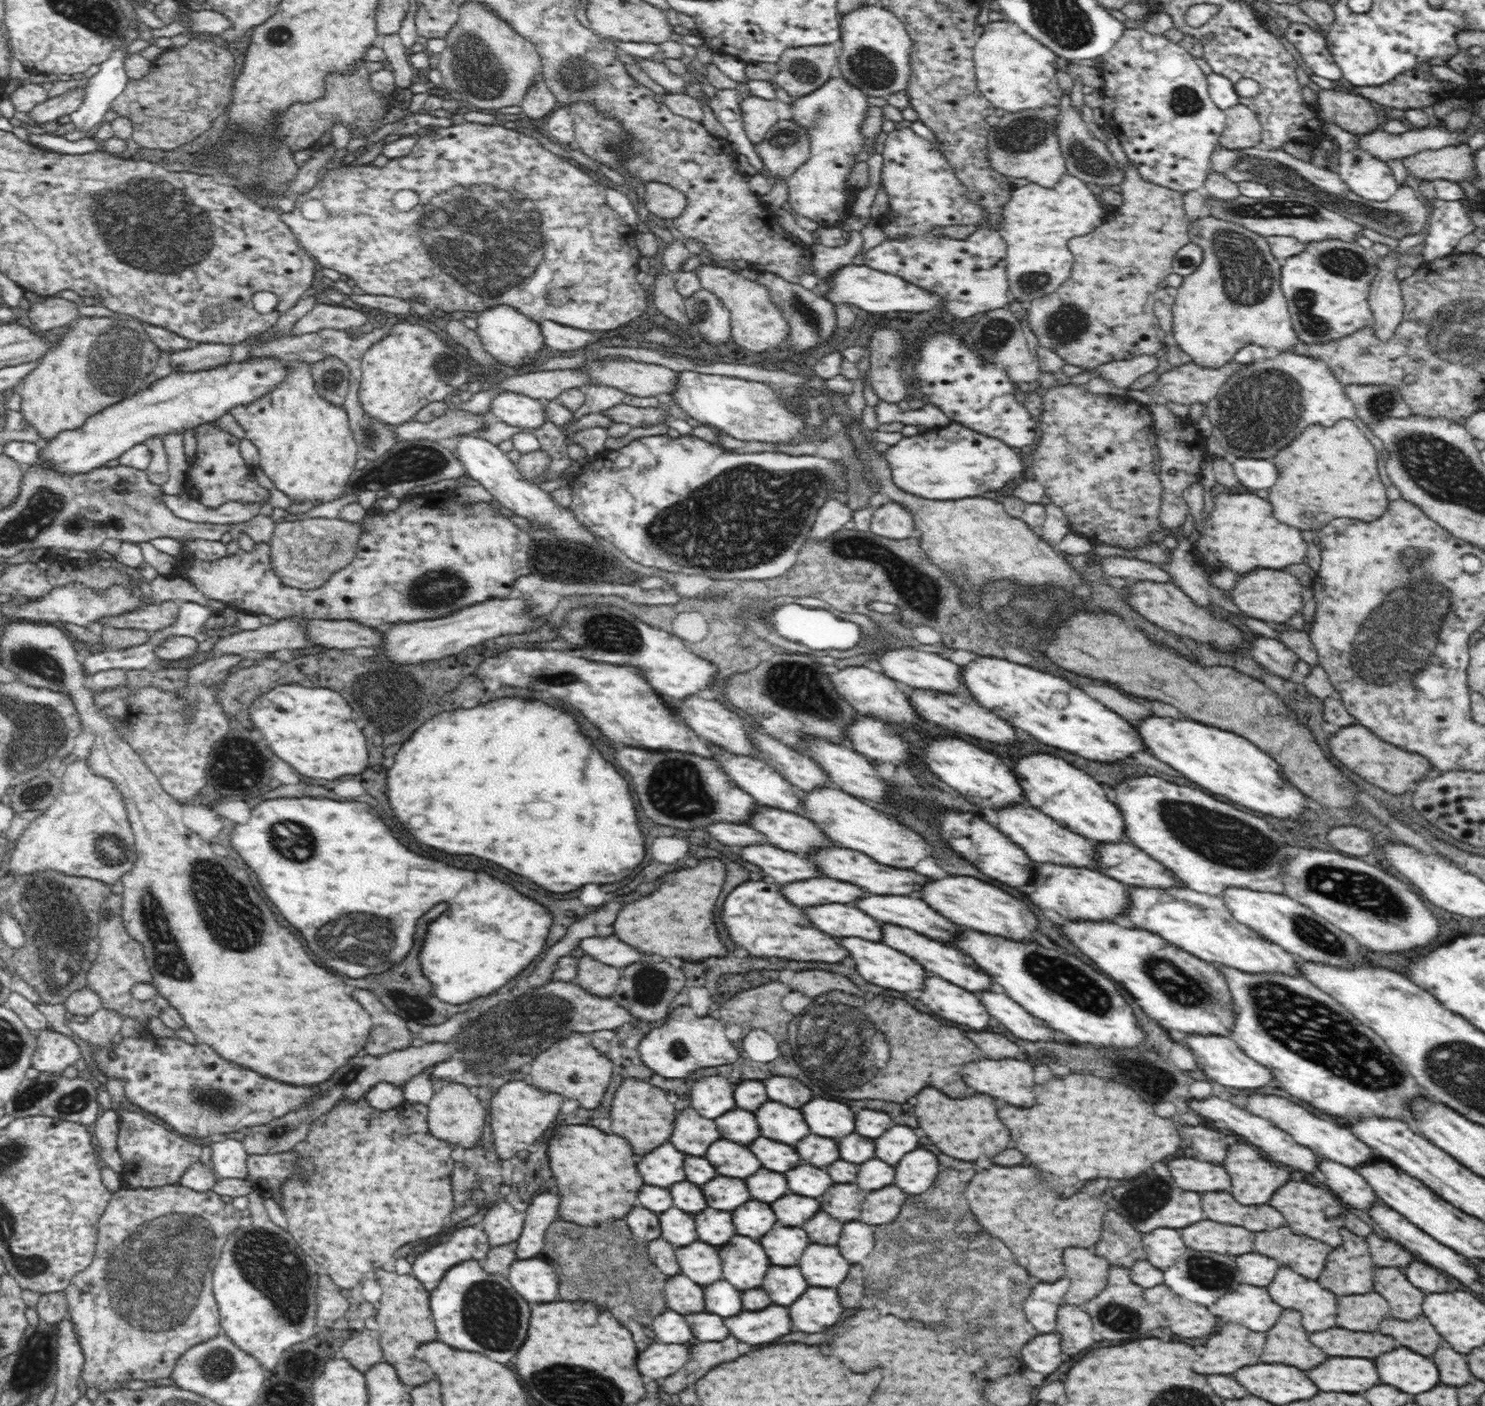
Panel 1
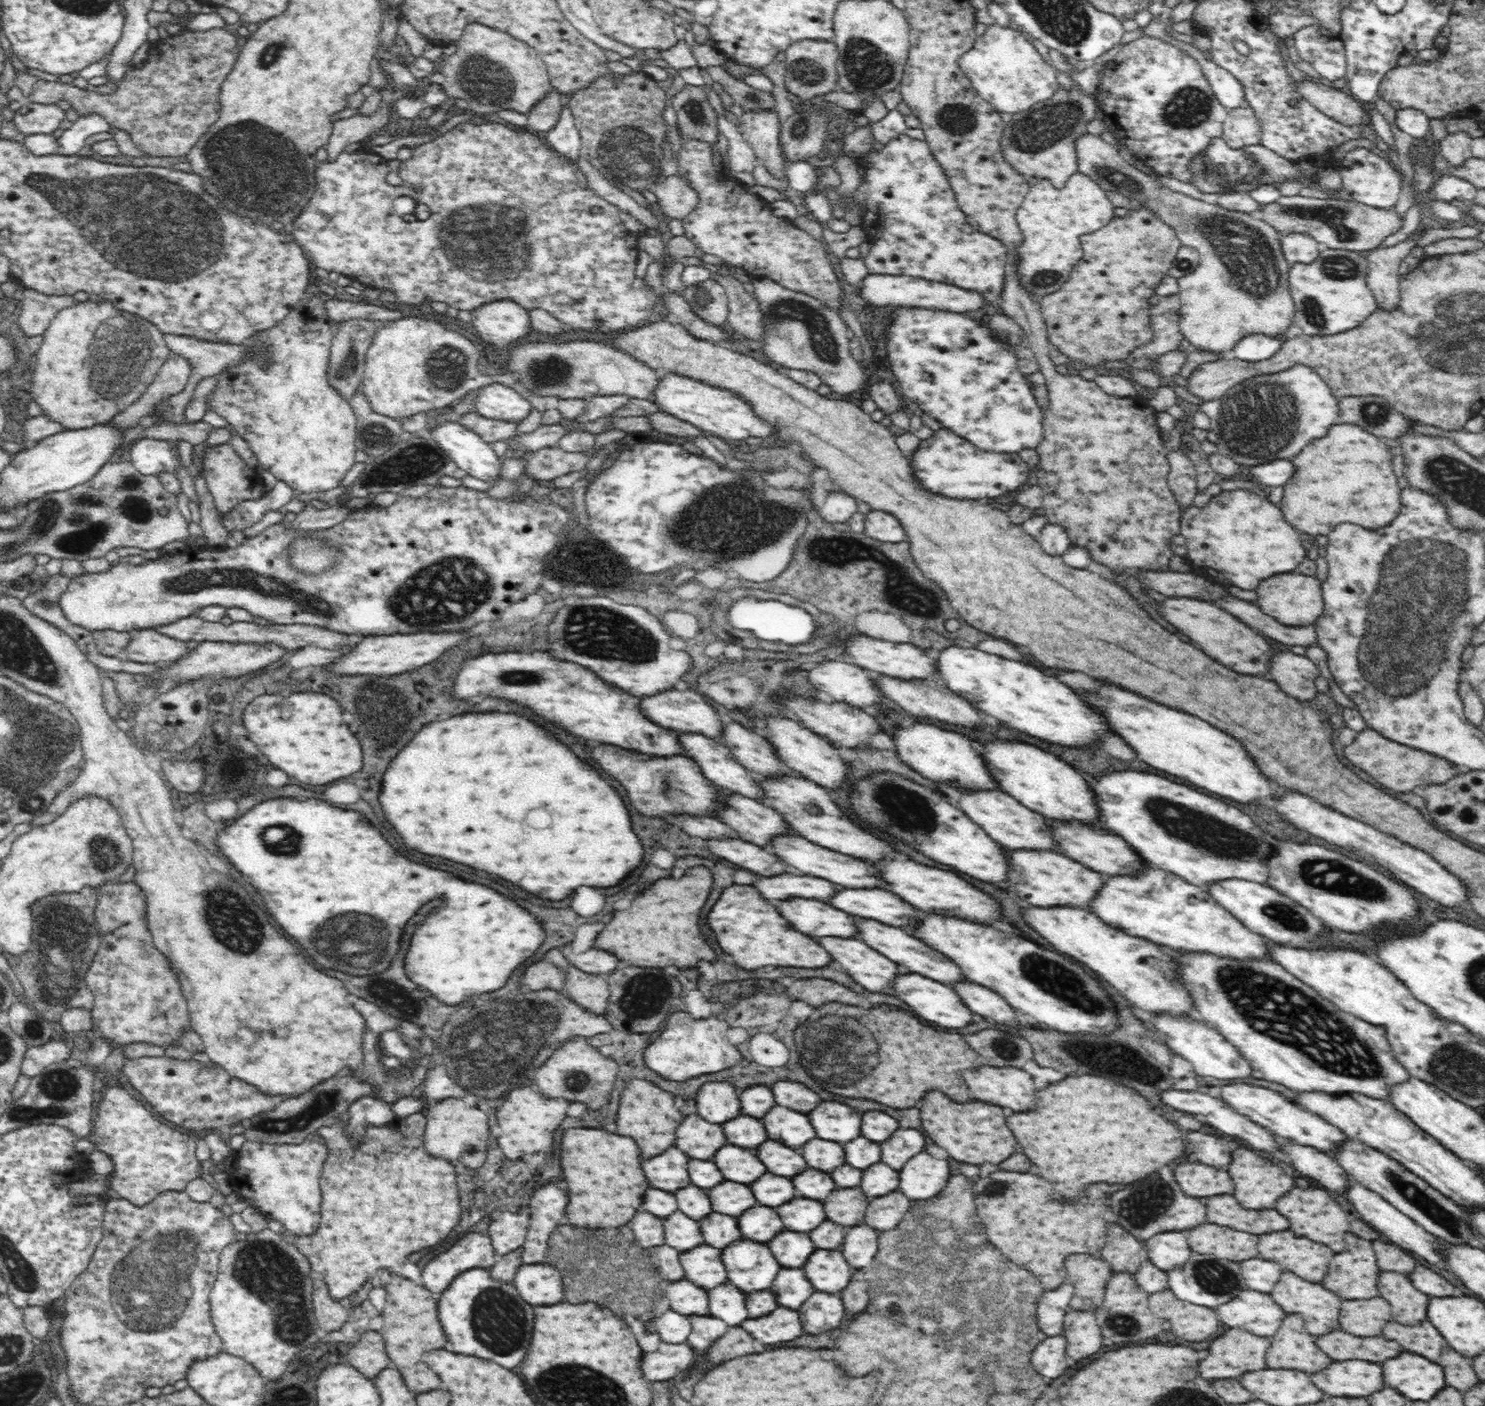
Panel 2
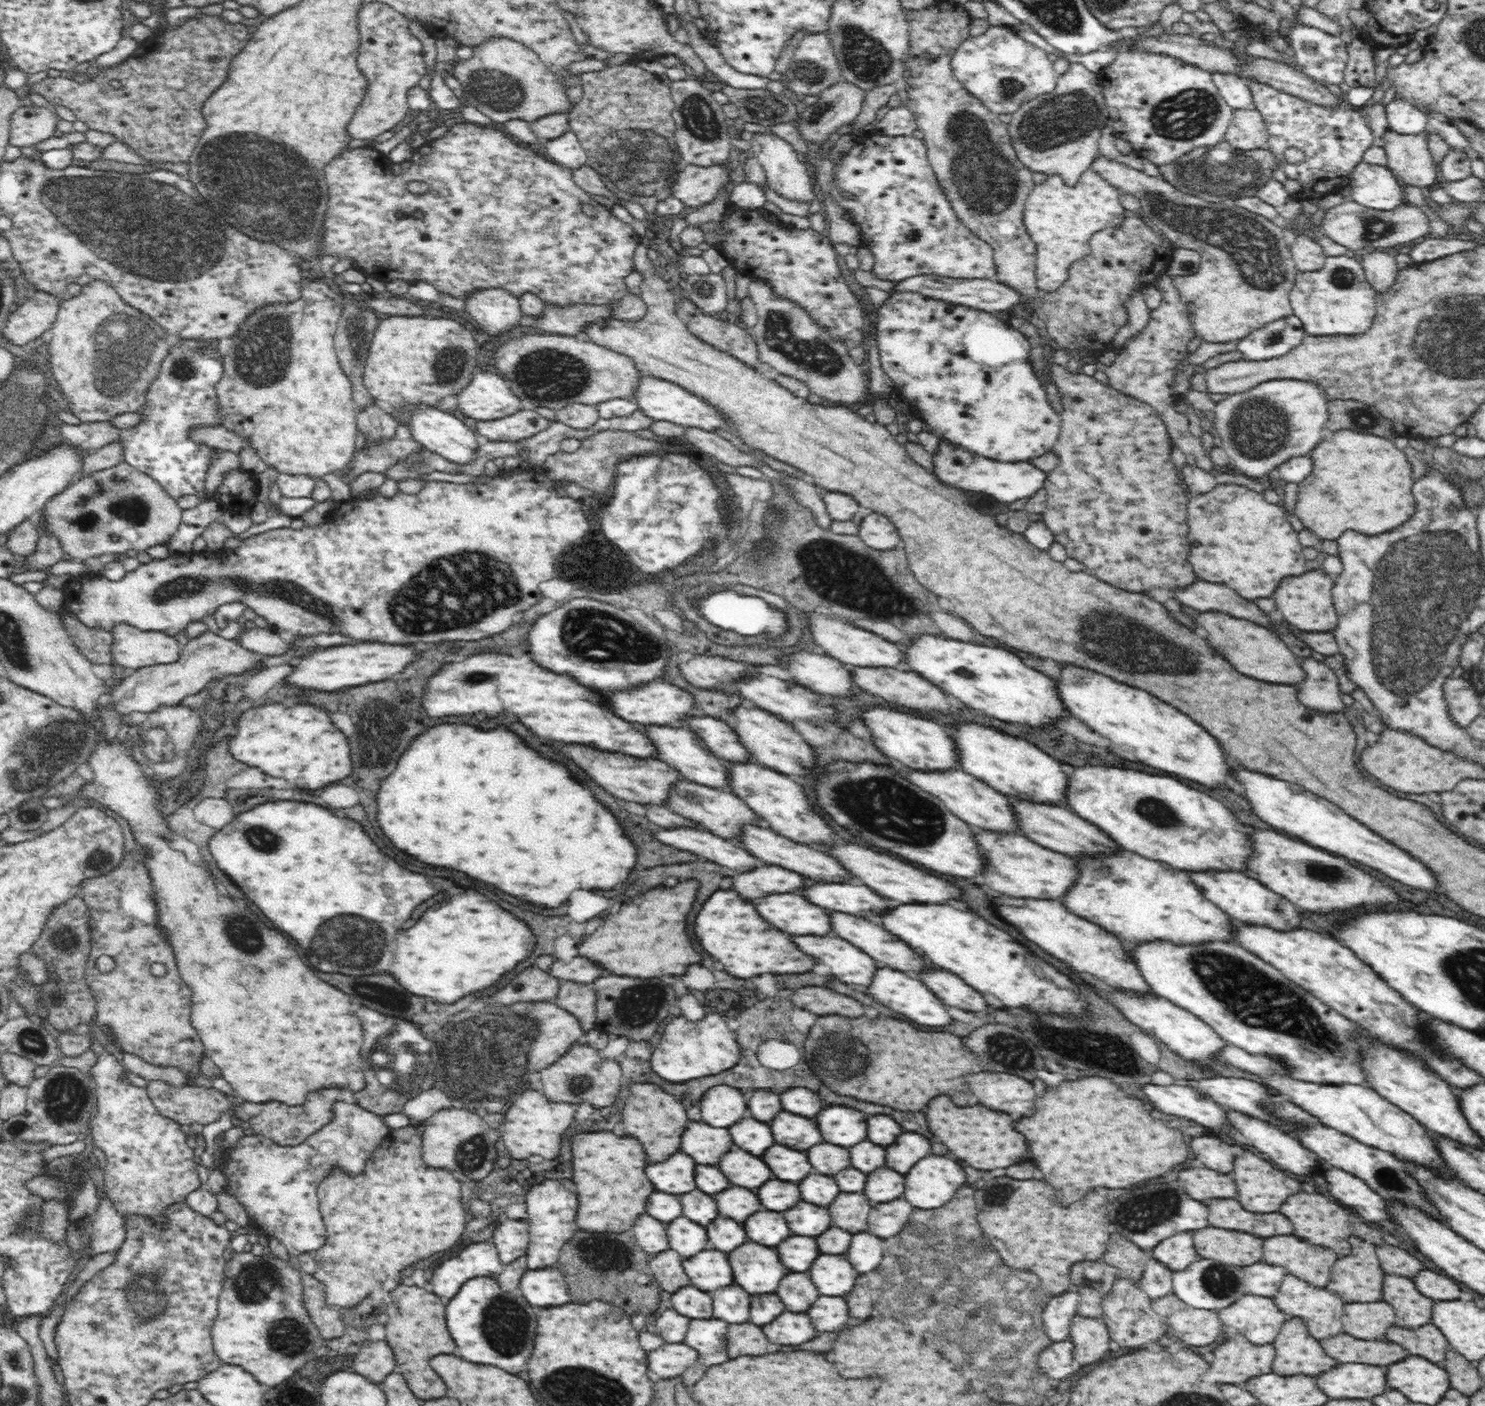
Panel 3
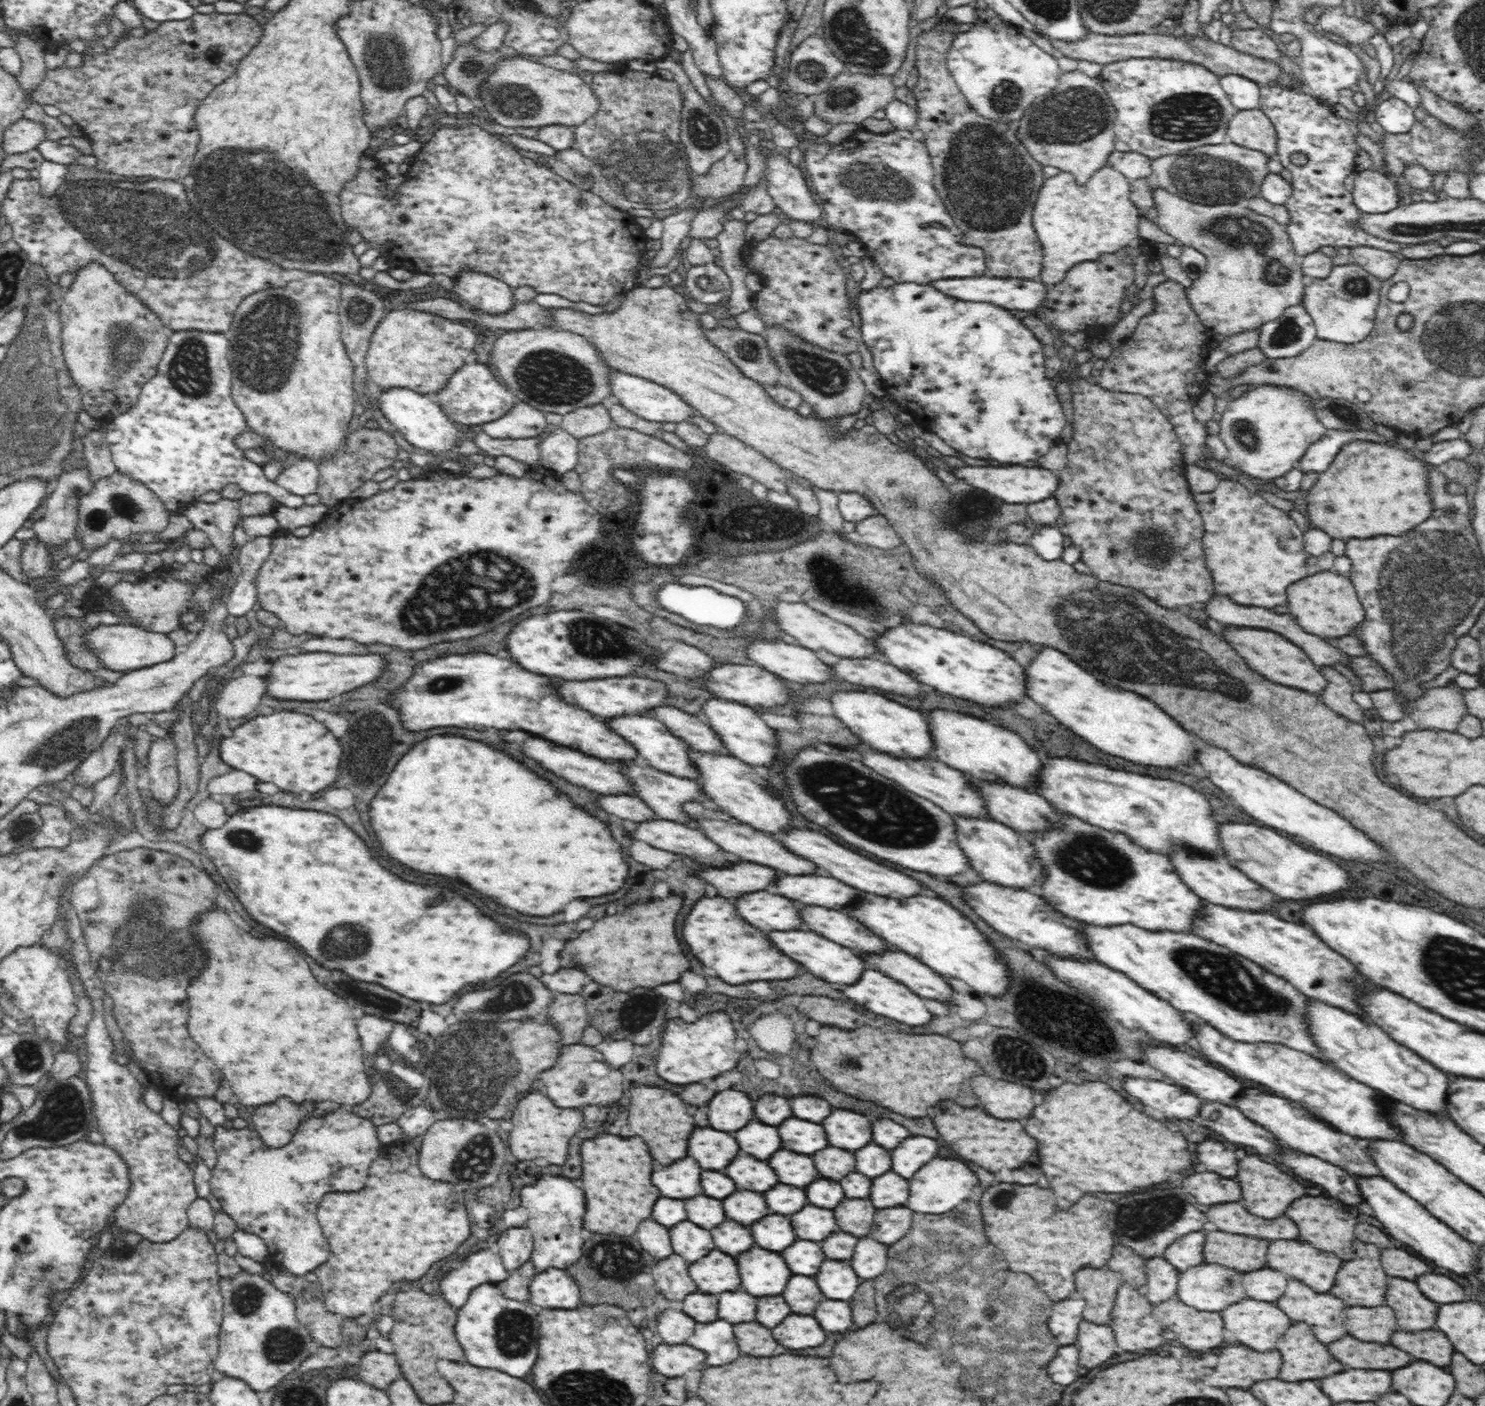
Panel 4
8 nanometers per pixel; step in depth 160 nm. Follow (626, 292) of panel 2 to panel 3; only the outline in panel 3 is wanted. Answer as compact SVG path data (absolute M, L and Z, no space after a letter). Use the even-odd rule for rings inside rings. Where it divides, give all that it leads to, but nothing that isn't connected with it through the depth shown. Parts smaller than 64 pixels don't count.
M460 123L445 128L445 133L438 140L417 147L412 153L410 166L402 170L401 174L392 173L391 165L376 149L370 147L357 147L347 149L344 154L325 168L326 185L328 185L328 204L325 212L325 247L322 248L322 256L334 256L337 260L350 258L352 260L352 274L356 278L370 276L376 280L387 283L388 281L402 280L409 285L424 282L432 285L442 294L454 298L466 300L475 290L482 289L506 289L506 291L520 296L524 293L532 293L540 297L544 304L563 307L566 305L593 304L606 306L610 309L610 317L616 320L637 321L647 311L646 303L641 295L632 294L625 284L627 276L634 271L634 253L639 243L639 236L633 229L614 217L607 203L582 190L573 179L571 168L562 166L554 161L545 159L529 147L524 147L514 142L498 129L490 125L477 125L476 123ZM412 180L420 180L430 185L431 191L422 195L411 194L406 189L406 184ZM582 205L593 205L599 213L587 217L582 211ZM420 210L424 215L422 220L416 220L409 216L401 217L400 214Z

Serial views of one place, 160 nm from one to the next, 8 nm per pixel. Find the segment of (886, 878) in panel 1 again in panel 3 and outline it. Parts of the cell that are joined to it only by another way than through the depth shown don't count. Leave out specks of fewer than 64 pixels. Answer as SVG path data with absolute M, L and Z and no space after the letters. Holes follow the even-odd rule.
M744 825L744 834L742 834L742 846L754 854L756 858L768 862L768 864L776 864L782 868L788 868L792 872L798 872L802 876L808 876L812 880L820 880L820 882L830 882L830 880L842 880L842 884L846 882L846 874L842 872L842 868L838 868L836 860L832 856L826 856L824 852L812 850L804 844L796 844L792 840L786 840L784 836L778 836L772 830L766 828L758 828L758 826Z

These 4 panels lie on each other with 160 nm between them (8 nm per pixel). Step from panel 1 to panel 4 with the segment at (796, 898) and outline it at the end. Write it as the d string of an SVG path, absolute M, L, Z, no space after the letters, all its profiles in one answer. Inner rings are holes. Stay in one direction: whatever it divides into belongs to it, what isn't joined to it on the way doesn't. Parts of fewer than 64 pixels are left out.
M740 862L732 868L708 868L702 870L700 876L716 886L718 894L724 898L738 898L746 892L758 892L766 890L770 884L774 884L774 876L778 876L772 868Z

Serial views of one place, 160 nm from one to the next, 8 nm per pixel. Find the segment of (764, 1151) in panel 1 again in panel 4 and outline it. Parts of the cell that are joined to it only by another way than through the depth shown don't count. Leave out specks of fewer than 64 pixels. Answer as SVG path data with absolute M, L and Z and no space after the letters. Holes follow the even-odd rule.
M778 1150L770 1158L770 1166L774 1168L782 1184L792 1184L798 1188L804 1188L808 1186L808 1182L820 1178L810 1156L802 1156L788 1150Z

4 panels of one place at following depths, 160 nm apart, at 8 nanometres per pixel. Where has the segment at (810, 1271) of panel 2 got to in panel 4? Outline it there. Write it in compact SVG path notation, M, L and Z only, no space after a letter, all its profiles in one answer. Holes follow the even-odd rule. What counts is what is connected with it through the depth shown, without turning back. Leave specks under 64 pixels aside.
M825 1259L816 1276L820 1290L832 1300L852 1299L861 1281L849 1260Z

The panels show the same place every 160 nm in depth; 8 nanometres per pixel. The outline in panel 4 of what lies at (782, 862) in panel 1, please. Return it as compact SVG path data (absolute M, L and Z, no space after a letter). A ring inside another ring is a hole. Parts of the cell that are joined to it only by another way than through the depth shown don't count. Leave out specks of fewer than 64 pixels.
M652 820L640 824L640 828L630 836L636 840L644 840L650 846L670 850L676 854L684 855L696 860L696 863L720 866L738 864L738 856L730 856L730 852L722 852L718 844L706 840L698 828L690 828L687 823L676 823L670 820Z

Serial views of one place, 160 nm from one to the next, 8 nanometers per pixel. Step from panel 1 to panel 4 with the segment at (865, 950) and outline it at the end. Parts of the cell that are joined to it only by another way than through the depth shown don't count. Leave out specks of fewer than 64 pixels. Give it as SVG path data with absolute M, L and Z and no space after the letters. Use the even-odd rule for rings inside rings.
M790 930L790 932L770 932L768 938L776 944L776 948L780 952L784 952L786 956L790 956L792 960L796 960L798 964L802 964L804 968L808 968L814 976L822 978L827 983L836 984L854 984L854 980L858 980L858 976L862 976L864 972L864 964L862 958L854 956L850 948L844 948L840 944L834 944L830 940L822 940L822 936L814 934L814 932L802 932L802 930Z

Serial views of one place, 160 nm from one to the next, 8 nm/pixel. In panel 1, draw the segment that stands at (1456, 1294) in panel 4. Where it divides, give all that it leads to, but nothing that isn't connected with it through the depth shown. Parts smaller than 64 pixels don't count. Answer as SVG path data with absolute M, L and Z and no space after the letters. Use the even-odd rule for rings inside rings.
M1412 1262L1406 1270L1406 1276L1408 1280L1424 1290L1426 1294L1428 1292L1452 1292L1452 1290L1462 1290L1462 1286L1456 1282L1456 1280L1448 1280L1446 1276L1442 1276L1436 1268L1428 1266L1428 1264L1422 1264L1422 1262Z

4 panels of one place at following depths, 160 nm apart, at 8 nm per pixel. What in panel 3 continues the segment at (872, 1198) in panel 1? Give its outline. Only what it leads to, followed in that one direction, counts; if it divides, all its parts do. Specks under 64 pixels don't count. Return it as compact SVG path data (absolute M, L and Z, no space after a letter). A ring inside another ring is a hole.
M904 1196L889 1202L872 1204L868 1214L867 1230L880 1239L889 1239L890 1236L907 1233L904 1226L909 1224L912 1206Z

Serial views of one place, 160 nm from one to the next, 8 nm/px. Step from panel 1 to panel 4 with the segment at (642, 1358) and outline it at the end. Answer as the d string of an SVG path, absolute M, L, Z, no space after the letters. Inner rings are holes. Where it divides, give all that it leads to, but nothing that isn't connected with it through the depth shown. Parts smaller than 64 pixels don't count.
M661 1342L650 1354L650 1360L660 1374L668 1378L676 1378L676 1376L684 1376L690 1370L700 1370L702 1362L706 1360L706 1354L693 1346L688 1346L688 1343L668 1346Z

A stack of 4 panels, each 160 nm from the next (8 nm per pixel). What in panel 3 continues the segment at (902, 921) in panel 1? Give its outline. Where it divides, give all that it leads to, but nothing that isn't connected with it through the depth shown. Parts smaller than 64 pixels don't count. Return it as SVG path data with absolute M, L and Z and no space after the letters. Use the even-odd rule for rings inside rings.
M816 884L806 888L802 894L812 904L828 910L854 916L862 916L864 912L868 912L866 918L880 916L882 912L886 912L886 908L892 908L890 902L882 900L882 896L878 896L872 888L854 884Z

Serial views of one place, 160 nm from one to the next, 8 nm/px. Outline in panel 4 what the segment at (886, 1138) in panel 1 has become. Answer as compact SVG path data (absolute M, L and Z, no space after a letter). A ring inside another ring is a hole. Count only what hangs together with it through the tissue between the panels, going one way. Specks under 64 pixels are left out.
M910 1136L890 1154L891 1170L906 1180L913 1179L917 1175L916 1170L938 1154L938 1142L926 1136Z

